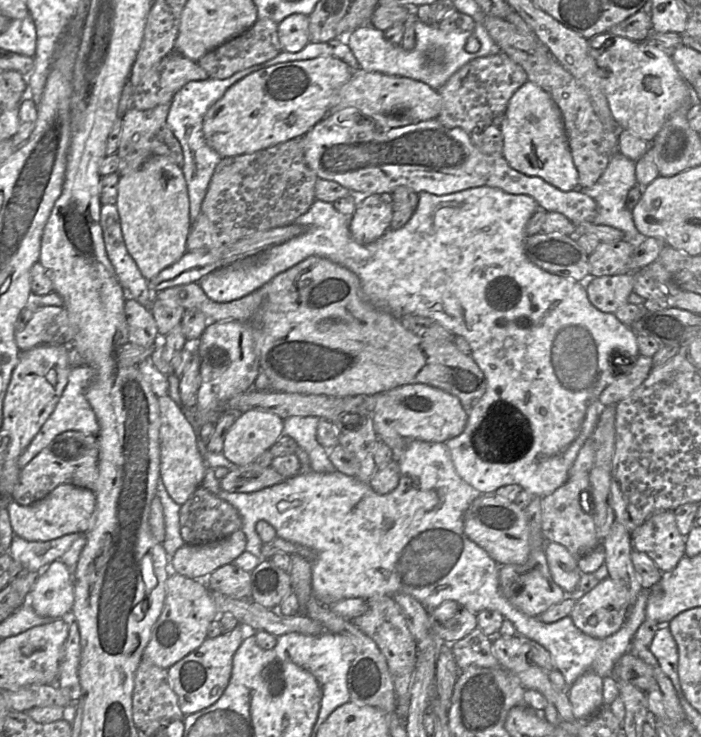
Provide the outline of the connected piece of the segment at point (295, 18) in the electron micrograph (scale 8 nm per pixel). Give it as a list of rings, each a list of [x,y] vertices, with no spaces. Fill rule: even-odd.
[[[292,14],[278,25],[278,38],[282,51],[296,53],[310,41],[310,19],[304,14]]]

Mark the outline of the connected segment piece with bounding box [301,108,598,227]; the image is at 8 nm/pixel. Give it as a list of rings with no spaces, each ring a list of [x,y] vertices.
[[[345,108],[342,110],[331,111],[325,118],[319,121],[315,126],[313,126],[304,136],[302,136],[302,146],[304,148],[305,160],[309,168],[315,172],[318,178],[333,180],[340,185],[346,187],[350,190],[351,194],[356,196],[358,195],[367,195],[367,194],[379,194],[386,195],[389,197],[389,194],[398,186],[406,186],[417,193],[420,192],[429,192],[435,195],[443,195],[454,193],[469,188],[479,187],[479,186],[490,186],[499,188],[507,193],[511,194],[524,194],[534,198],[539,208],[543,209],[546,212],[559,212],[565,215],[576,227],[582,223],[592,222],[595,216],[597,215],[598,206],[597,203],[589,196],[584,194],[581,190],[572,190],[572,191],[562,191],[553,185],[547,183],[540,177],[528,176],[523,173],[520,173],[513,169],[509,163],[505,160],[502,155],[489,155],[481,152],[472,142],[470,135],[465,130],[459,127],[449,128],[443,125],[437,118],[416,122],[413,124],[397,127],[397,128],[379,128],[373,120],[367,118],[361,114],[361,112],[356,108]]]

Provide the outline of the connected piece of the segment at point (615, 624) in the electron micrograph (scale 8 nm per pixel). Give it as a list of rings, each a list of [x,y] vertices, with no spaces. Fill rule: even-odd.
[[[607,577],[576,601],[569,617],[583,633],[603,639],[622,627],[631,608],[627,588]]]

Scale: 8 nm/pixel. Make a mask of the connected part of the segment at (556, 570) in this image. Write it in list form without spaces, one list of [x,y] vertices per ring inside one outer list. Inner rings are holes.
[[[547,541],[545,555],[554,582],[567,594],[573,592],[580,580],[577,559],[561,544]]]

